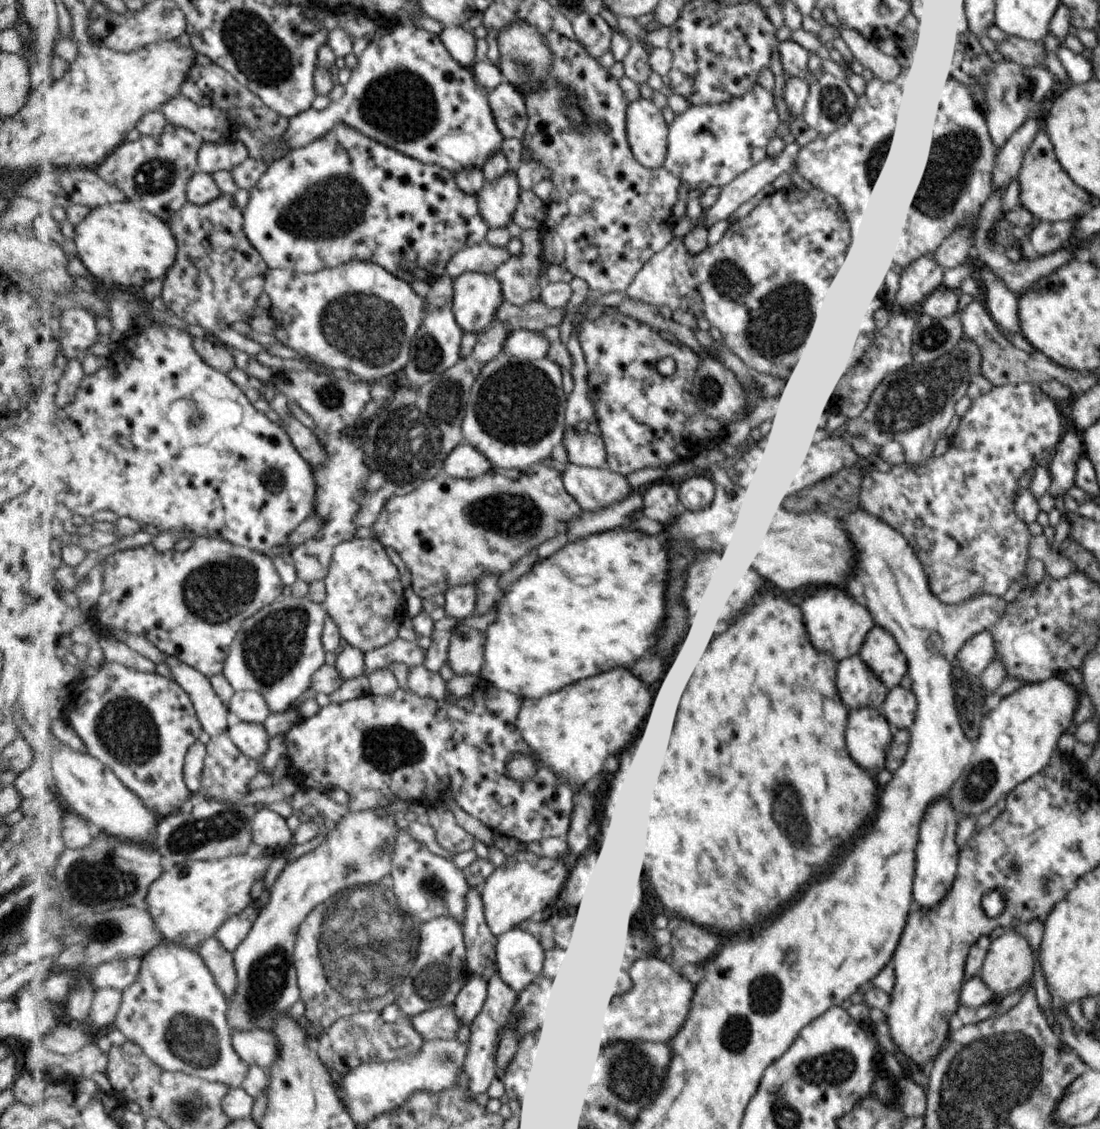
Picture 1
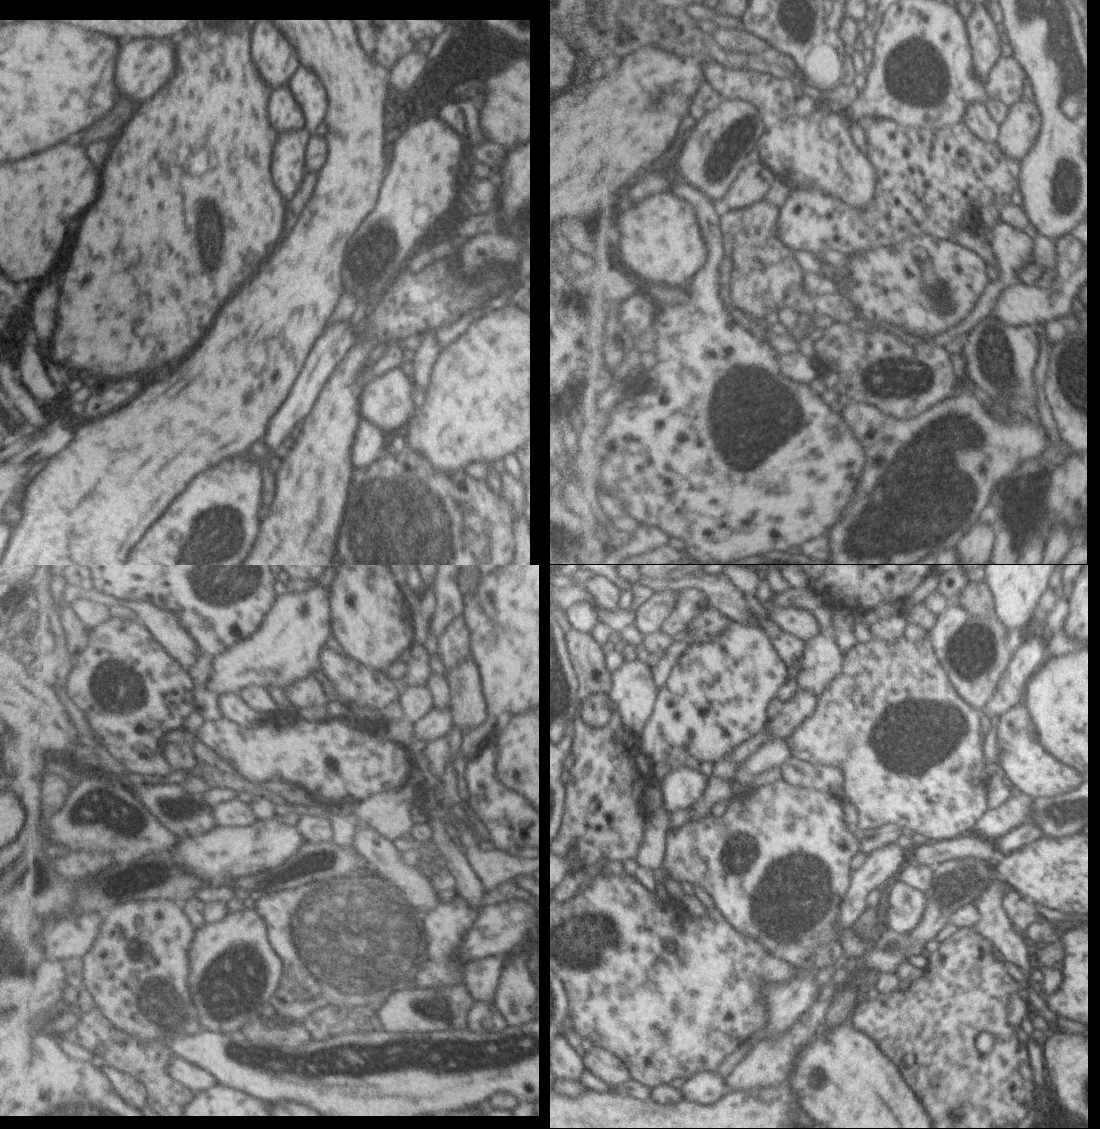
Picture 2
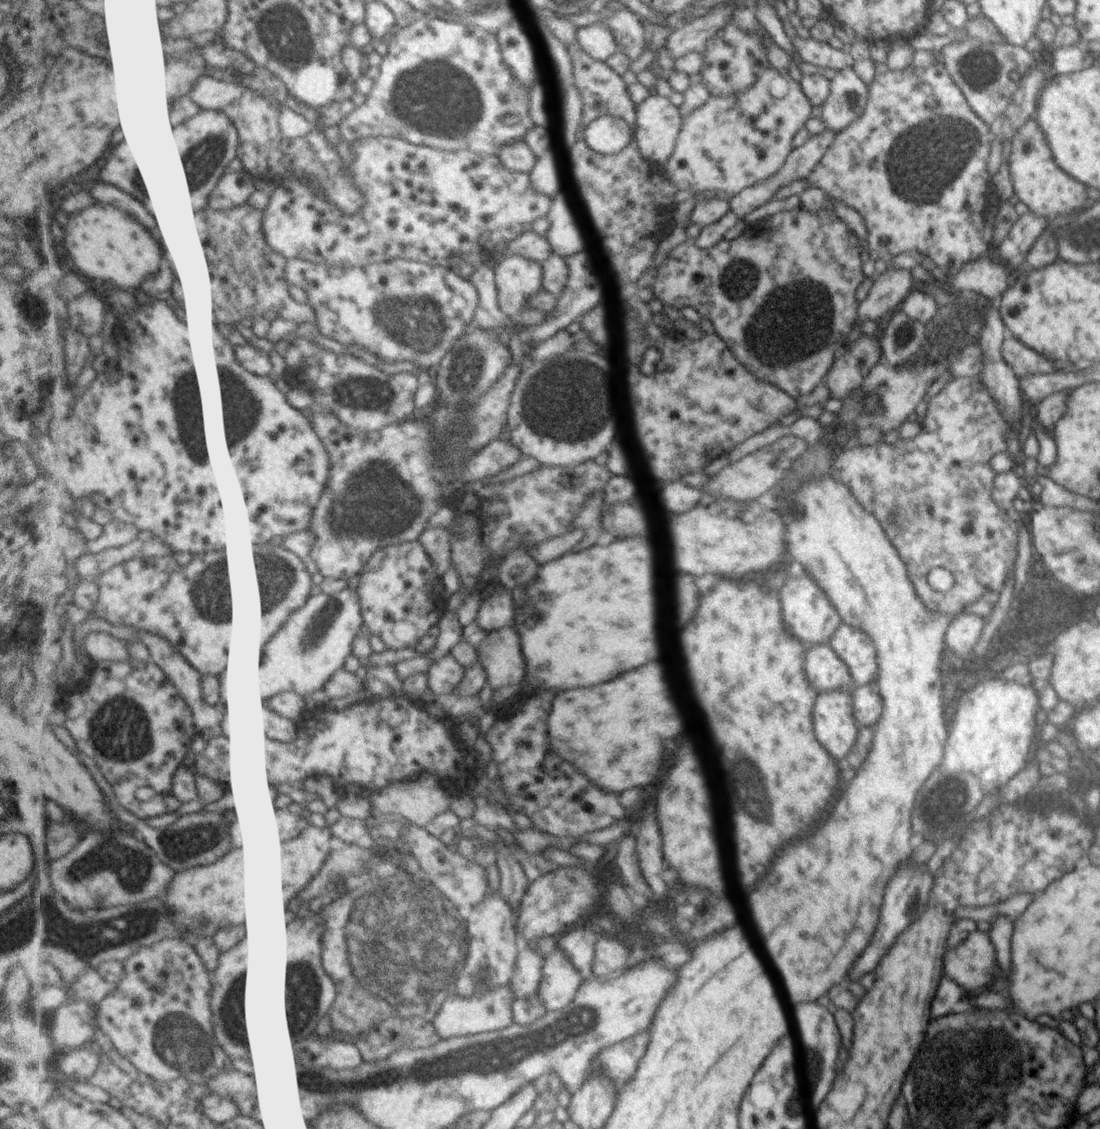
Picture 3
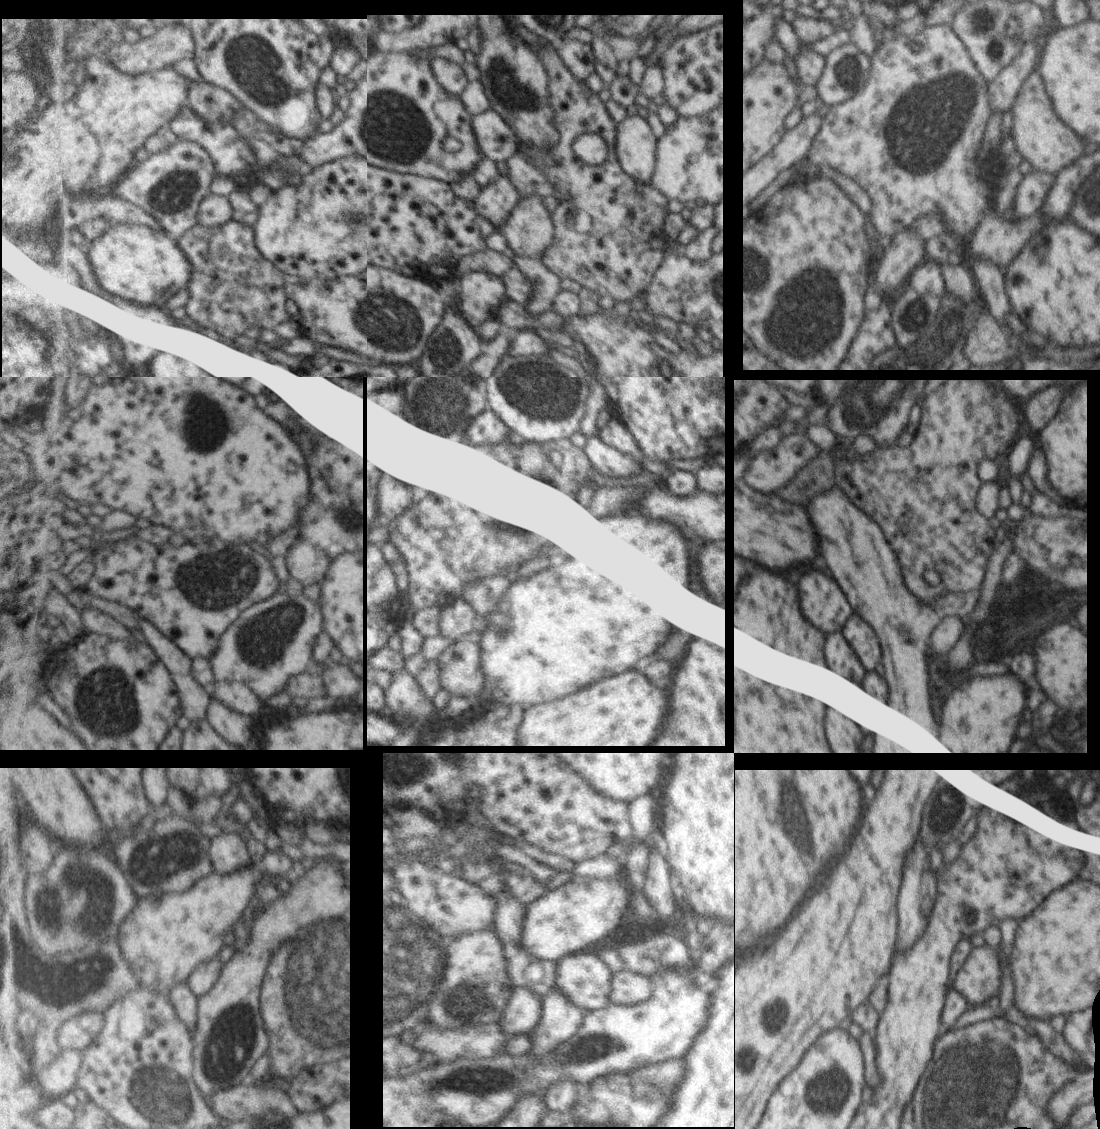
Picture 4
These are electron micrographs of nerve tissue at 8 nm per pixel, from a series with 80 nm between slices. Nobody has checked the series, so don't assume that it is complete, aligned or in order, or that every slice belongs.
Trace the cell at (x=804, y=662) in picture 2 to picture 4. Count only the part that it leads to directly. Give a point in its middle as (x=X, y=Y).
(x=846, y=68)

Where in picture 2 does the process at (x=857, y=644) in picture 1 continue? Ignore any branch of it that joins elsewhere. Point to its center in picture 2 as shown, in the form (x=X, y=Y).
(x=277, y=61)

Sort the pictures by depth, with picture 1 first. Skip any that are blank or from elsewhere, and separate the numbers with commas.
1, 4, 3, 2

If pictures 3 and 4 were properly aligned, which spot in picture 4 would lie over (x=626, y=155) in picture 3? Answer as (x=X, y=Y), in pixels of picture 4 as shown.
(x=608, y=168)

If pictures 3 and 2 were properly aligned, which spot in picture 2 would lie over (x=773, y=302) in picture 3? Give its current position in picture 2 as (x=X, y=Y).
(x=775, y=878)

